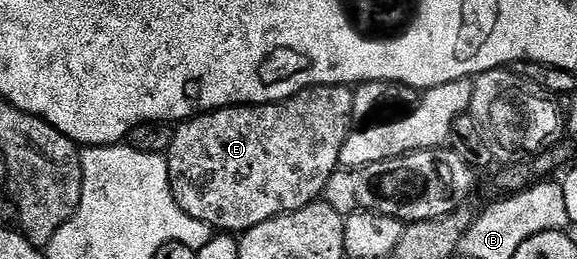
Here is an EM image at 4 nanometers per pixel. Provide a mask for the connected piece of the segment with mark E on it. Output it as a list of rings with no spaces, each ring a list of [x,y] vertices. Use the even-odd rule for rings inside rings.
[[[349,85],[310,86],[298,94],[293,94],[290,98],[285,98],[283,102],[266,102],[262,106],[226,106],[222,110],[209,110],[206,114],[196,114],[192,118],[187,118],[185,122],[177,123],[172,136],[172,144],[164,155],[168,164],[172,196],[176,204],[180,204],[180,208],[188,212],[188,216],[208,224],[215,231],[245,232],[256,228],[256,224],[264,224],[264,220],[272,220],[281,214],[296,212],[308,204],[319,201],[326,193],[328,180],[340,168],[340,148],[344,148],[344,140],[348,140],[351,129],[355,125],[352,116],[353,95],[354,91]]]

